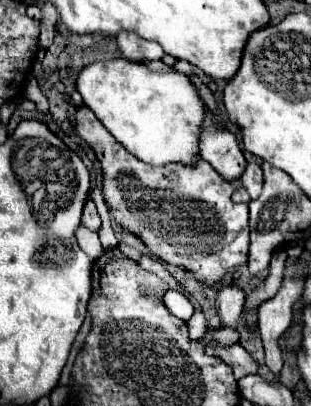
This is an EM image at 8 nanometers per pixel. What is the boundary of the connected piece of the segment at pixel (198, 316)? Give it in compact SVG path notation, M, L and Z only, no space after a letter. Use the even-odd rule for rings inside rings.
M199 308L195 310L195 314L193 314L191 320L187 322L187 326L189 326L189 336L191 336L191 340L203 338L205 332L209 330L209 328L207 328L207 322L205 322L205 316L203 316L203 312L201 312Z

